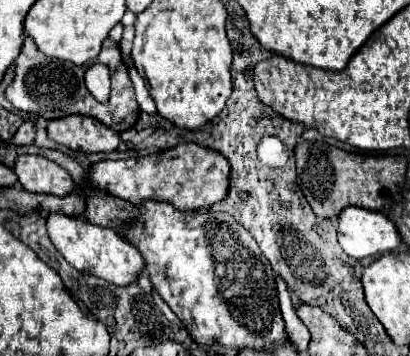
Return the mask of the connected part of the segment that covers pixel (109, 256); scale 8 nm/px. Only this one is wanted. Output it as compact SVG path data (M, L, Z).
M49 214L47 230L49 230L49 238L51 238L53 246L71 266L75 266L81 272L103 278L115 286L129 286L129 284L137 282L139 274L145 268L143 256L133 244L129 244L123 238L117 238L117 234L113 234L113 230L93 226L83 218L65 216L65 214Z

